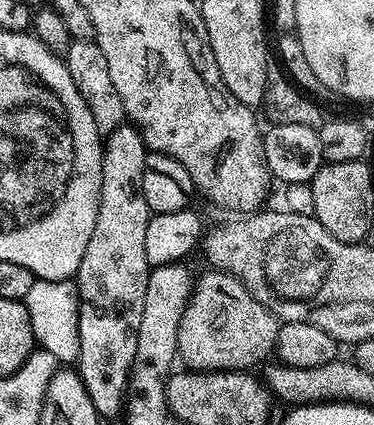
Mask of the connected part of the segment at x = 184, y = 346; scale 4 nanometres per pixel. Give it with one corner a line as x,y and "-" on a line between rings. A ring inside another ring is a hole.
219,269
209,270
209,275
204,275
195,280
194,286
191,288
191,295
188,298
188,304
184,307
184,311
181,313
181,321
178,325
178,333
176,334
176,350
178,352
179,358
184,359
183,366
185,368
191,369
193,371
248,371
249,369
256,369
252,367
259,368
267,355
271,356
273,354
274,348
276,346
276,338
280,332
280,323
278,322
276,316
272,315
267,311
262,304
257,301
251,293
249,293
242,284
240,284
233,275
229,275

